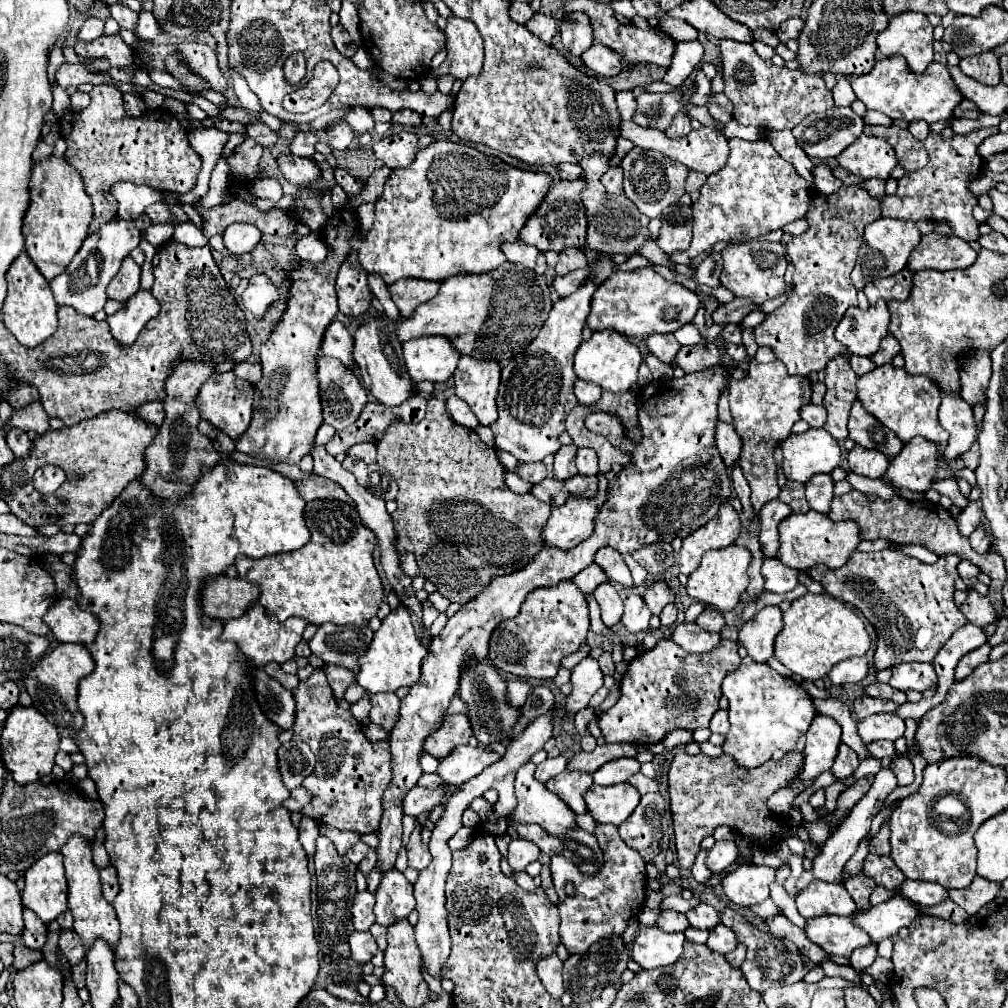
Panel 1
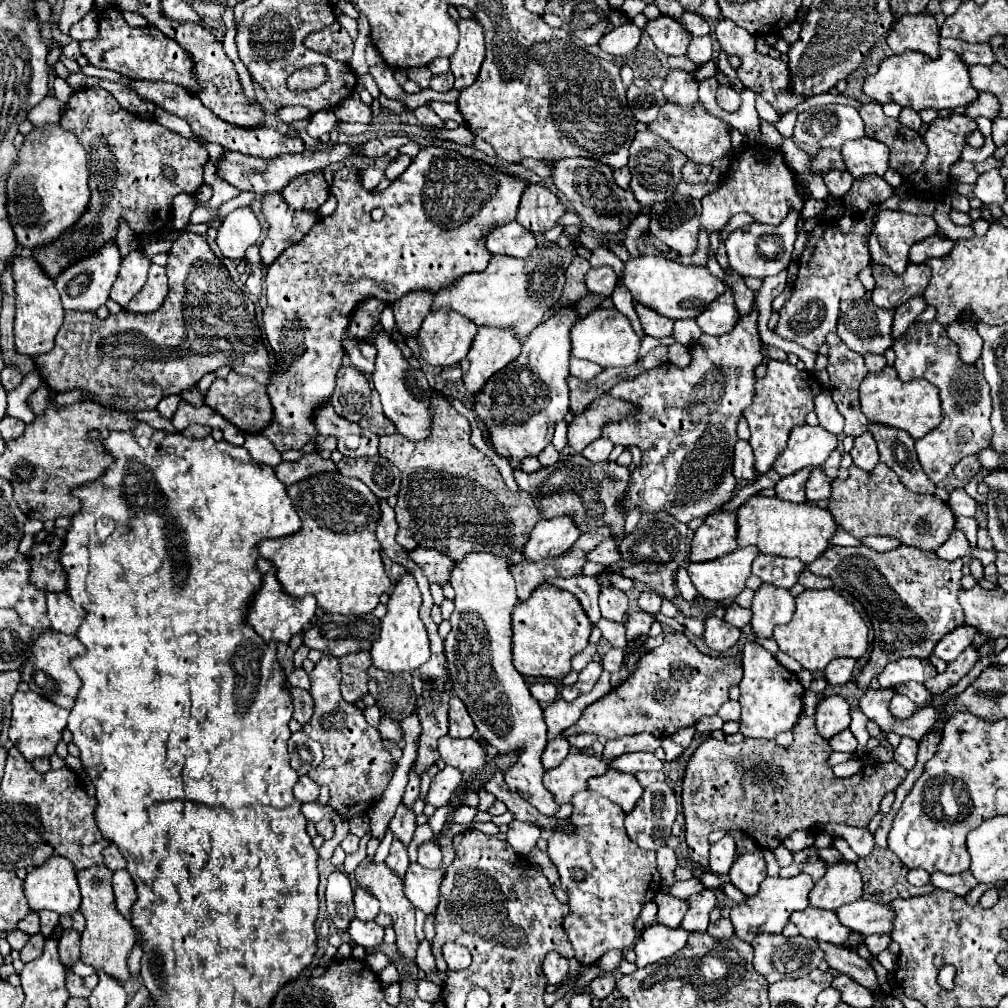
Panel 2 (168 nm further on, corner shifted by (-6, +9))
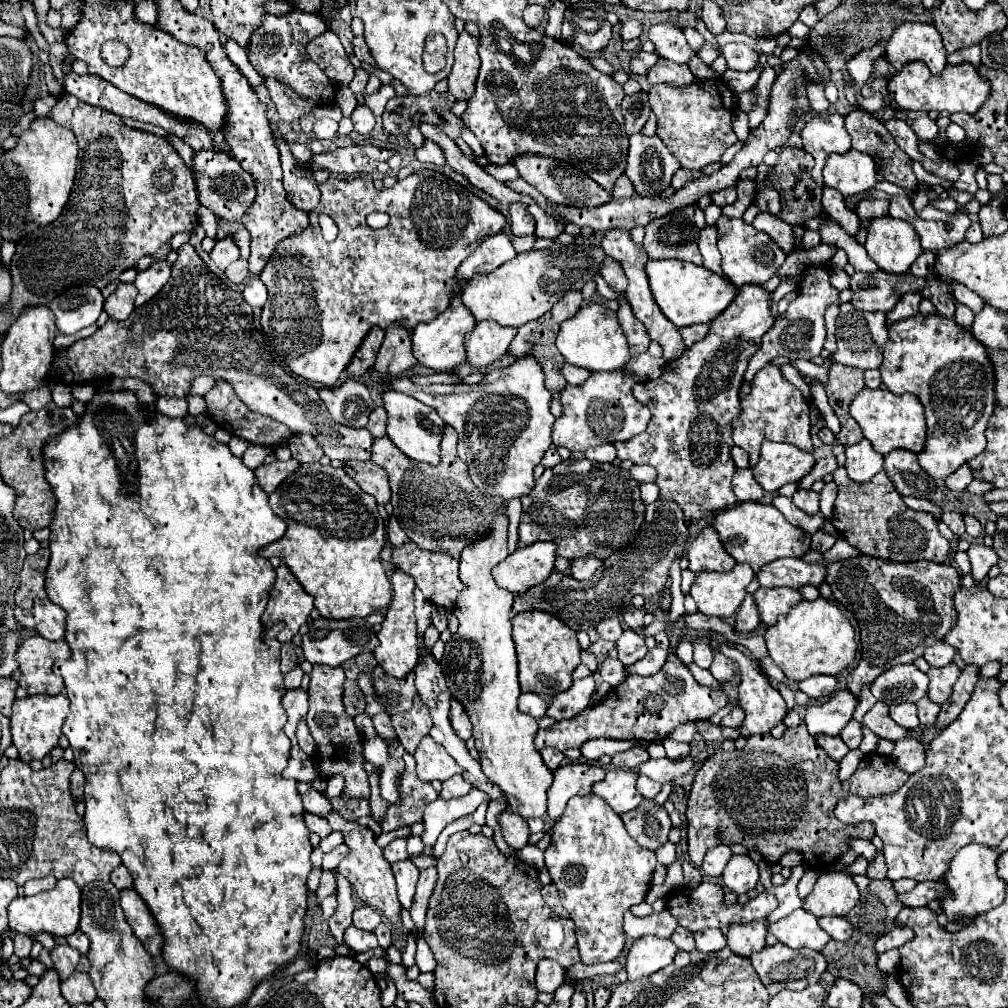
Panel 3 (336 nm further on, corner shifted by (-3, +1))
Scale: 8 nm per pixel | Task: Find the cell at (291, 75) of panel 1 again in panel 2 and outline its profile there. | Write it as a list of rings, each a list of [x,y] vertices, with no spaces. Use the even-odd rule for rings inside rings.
[[[334,22],[330,26],[306,36],[304,44],[314,52],[328,54],[334,60],[340,60],[344,64],[350,62],[352,50],[354,50],[354,42],[352,42],[350,34],[338,22]]]

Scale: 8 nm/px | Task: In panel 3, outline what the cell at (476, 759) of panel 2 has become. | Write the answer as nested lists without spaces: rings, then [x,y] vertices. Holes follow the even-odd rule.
[[[425,736],[415,752],[417,760],[417,776],[425,782],[431,780],[447,780],[455,774],[463,774],[463,768],[441,748],[441,744],[433,742],[431,736]]]

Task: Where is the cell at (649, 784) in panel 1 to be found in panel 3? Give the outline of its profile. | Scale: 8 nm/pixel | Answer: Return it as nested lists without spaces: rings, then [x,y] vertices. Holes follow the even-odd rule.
[[[639,776],[637,778],[637,790],[643,794],[643,798],[655,798],[659,794],[659,790],[661,790],[661,784],[653,782],[653,780],[645,778],[645,776]]]

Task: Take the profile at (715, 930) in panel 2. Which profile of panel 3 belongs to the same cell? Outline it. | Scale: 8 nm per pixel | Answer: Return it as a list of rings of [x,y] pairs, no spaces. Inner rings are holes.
[[[709,928],[705,932],[697,932],[695,942],[697,942],[697,950],[701,950],[701,952],[717,952],[727,946],[727,940],[719,928]]]

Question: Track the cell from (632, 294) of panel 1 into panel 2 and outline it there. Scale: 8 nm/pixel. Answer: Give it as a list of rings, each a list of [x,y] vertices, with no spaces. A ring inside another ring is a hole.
[[[638,256],[628,260],[624,266],[624,284],[632,292],[632,298],[658,314],[680,320],[680,318],[696,318],[712,300],[724,294],[726,286],[722,280],[710,274],[706,266],[684,266],[676,260],[668,260],[662,256]]]

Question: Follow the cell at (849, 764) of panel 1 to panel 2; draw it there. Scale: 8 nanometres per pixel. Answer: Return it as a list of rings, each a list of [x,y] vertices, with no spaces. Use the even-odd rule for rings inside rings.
[[[846,728],[844,732],[838,732],[836,736],[832,736],[830,746],[834,752],[854,752],[856,750],[856,738],[854,734]]]

